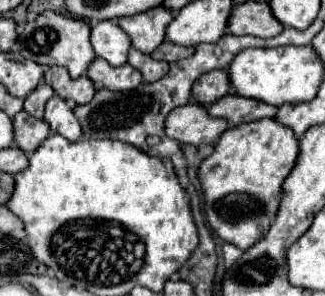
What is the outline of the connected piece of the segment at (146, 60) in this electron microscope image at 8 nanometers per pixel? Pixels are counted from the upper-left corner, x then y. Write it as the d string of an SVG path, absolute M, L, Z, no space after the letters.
M137 48L129 50L129 60L127 62L143 74L145 82L155 82L169 72L169 62L155 60L149 54L141 54Z

